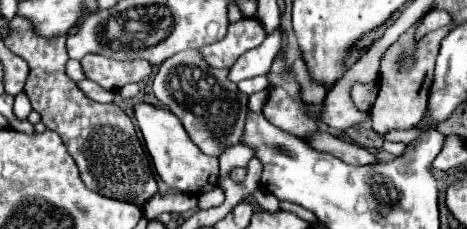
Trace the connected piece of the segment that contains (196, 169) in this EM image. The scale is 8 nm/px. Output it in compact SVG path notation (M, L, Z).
M135 104L133 114L135 114L139 130L145 138L147 150L153 158L153 166L165 184L169 184L171 188L177 188L179 192L187 192L187 194L195 194L195 196L209 192L211 188L217 186L219 160L215 156L203 154L191 142L183 124L179 122L179 118L175 118L175 114L159 108L159 106L153 106L153 104Z

